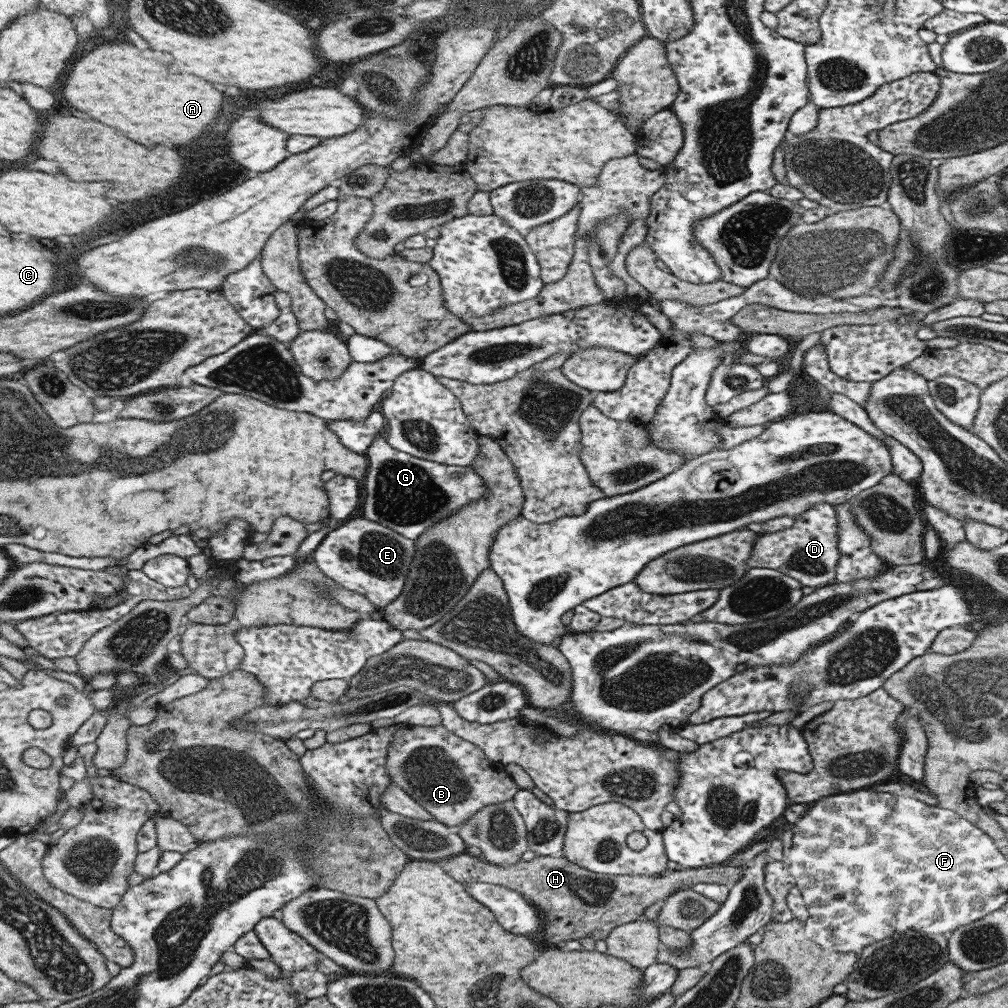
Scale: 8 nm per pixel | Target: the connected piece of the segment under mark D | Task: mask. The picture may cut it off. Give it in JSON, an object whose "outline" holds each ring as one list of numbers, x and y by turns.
{"outline":[[828,503,815,504,812,508,795,516,793,525,781,531,759,533,747,560,747,568,771,568,800,581,802,586,820,588,835,583,836,563,840,560,838,550,837,518,833,506]]}

